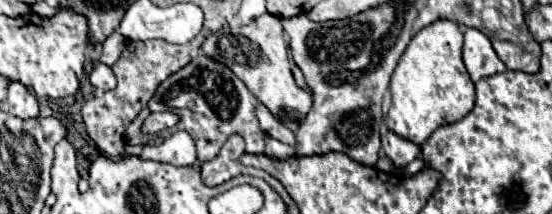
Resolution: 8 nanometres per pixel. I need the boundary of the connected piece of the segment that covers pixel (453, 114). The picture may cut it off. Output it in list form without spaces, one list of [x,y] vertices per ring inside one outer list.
[[[438,19],[430,25],[426,25],[424,29],[420,29],[412,37],[412,41],[408,43],[404,55],[400,57],[400,61],[392,73],[390,93],[392,93],[392,107],[388,111],[388,129],[416,145],[422,145],[432,135],[432,131],[438,129],[440,125],[456,123],[472,111],[474,83],[470,81],[470,75],[462,61],[462,33],[454,21]]]

